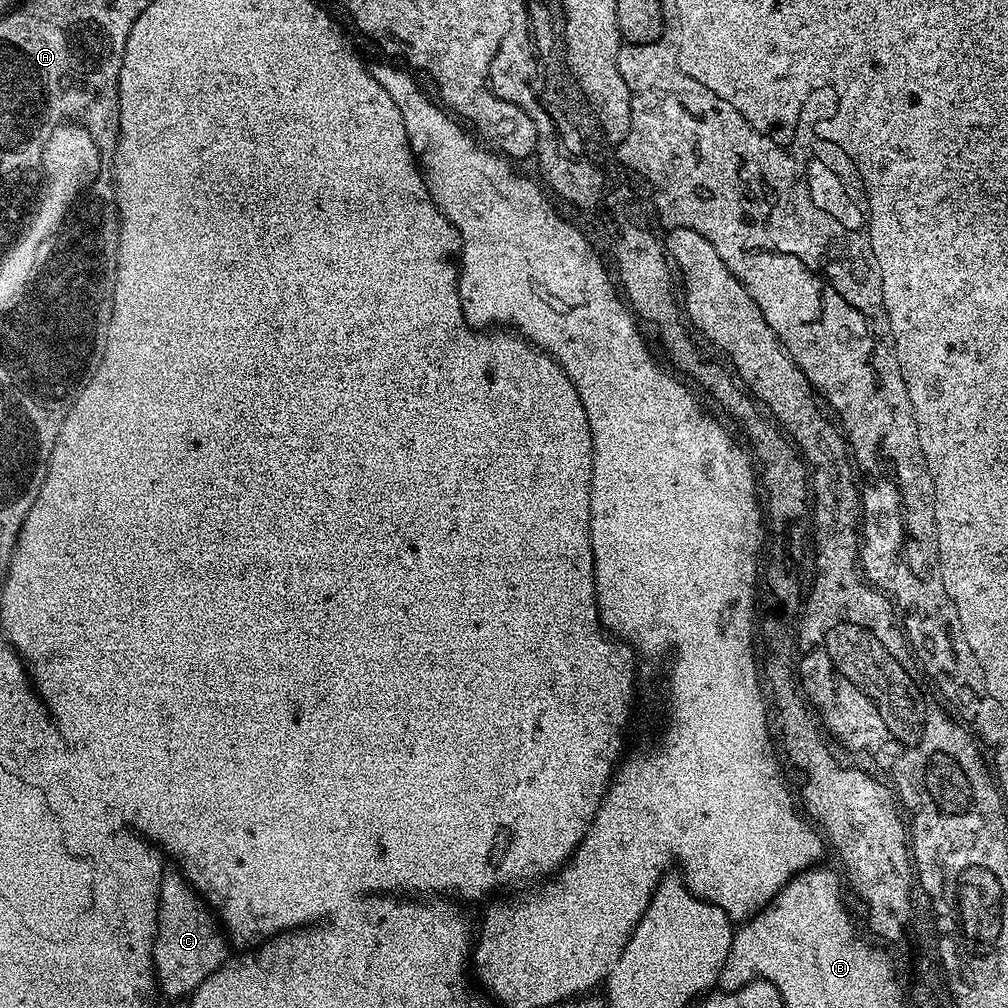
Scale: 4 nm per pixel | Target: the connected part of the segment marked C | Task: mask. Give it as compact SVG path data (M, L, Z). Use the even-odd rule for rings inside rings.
M165 871L160 884L160 916L153 951L153 966L161 993L168 996L191 995L209 976L224 966L228 948L227 935L213 909L188 884L182 872Z

